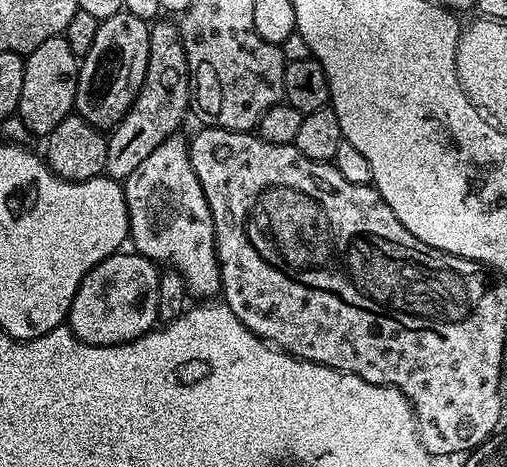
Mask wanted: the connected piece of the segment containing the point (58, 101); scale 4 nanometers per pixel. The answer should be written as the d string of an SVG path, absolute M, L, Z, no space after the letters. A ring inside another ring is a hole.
M64 35L52 36L47 38L47 42L43 42L43 46L35 46L35 50L25 56L25 73L23 74L23 95L19 97L19 106L16 115L21 116L21 120L25 123L25 128L29 132L34 132L40 138L48 137L51 130L55 130L55 126L59 126L59 122L63 122L63 118L71 115L75 108L75 94L77 93L77 69L79 67L79 58L71 50L71 46L67 46Z

